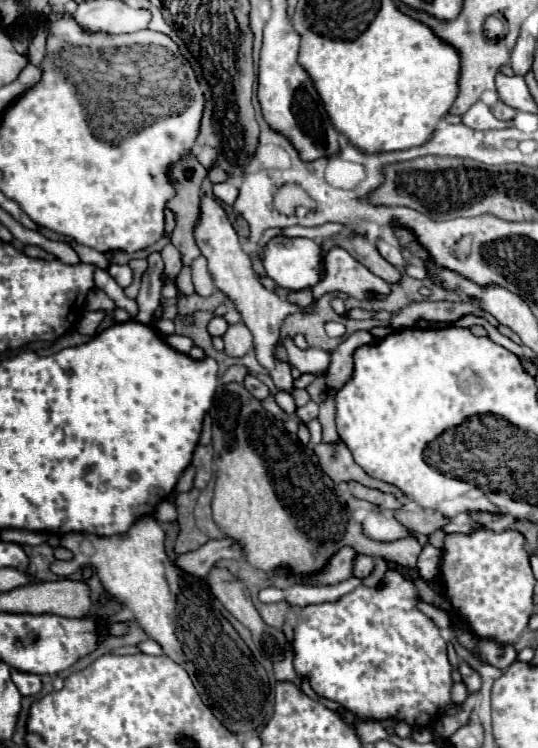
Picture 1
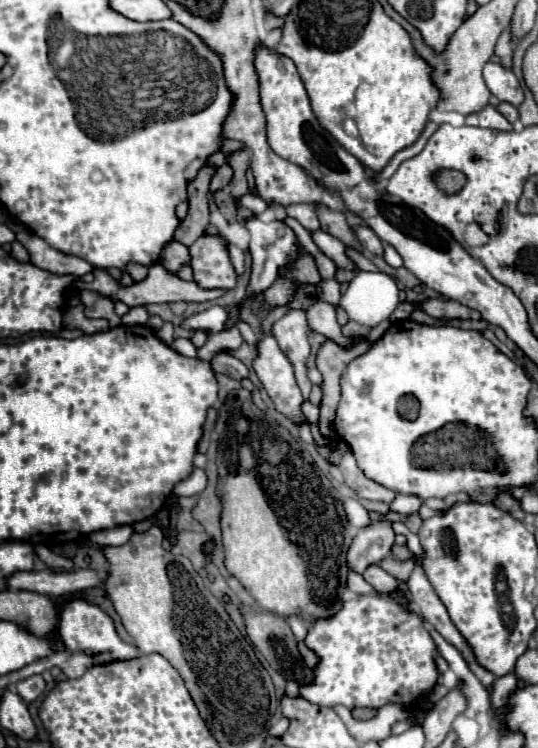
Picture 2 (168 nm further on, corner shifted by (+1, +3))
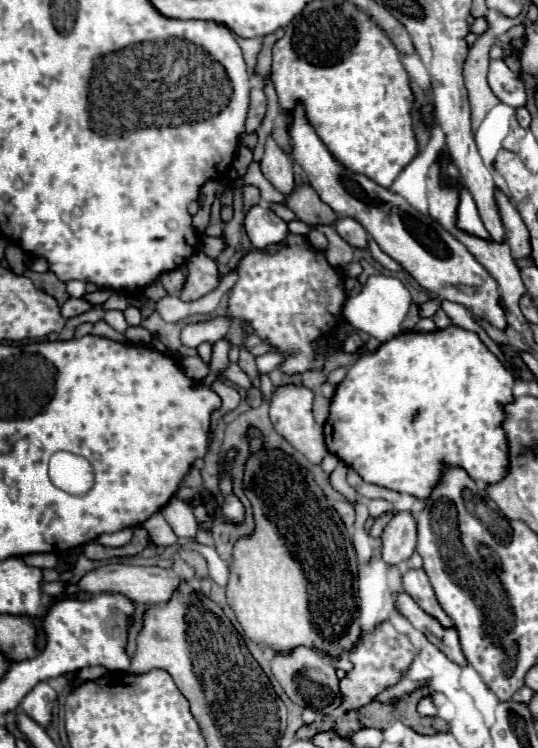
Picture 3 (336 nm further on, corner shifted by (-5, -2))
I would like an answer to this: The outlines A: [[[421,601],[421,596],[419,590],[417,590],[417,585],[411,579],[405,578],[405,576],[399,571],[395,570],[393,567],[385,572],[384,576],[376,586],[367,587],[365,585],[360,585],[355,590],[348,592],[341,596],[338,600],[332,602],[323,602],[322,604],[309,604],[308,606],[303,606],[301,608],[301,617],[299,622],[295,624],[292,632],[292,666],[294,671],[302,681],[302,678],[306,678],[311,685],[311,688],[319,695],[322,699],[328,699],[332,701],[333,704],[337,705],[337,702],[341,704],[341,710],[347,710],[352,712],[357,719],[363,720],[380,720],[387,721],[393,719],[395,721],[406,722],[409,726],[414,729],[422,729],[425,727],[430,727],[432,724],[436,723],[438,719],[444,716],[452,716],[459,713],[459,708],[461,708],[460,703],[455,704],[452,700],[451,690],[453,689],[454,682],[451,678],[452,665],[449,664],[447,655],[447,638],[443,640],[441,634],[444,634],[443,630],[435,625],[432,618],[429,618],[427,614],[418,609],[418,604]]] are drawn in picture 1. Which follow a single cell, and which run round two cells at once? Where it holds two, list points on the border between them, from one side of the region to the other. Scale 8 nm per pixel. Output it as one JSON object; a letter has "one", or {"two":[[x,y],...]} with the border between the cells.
{"A":"one"}

